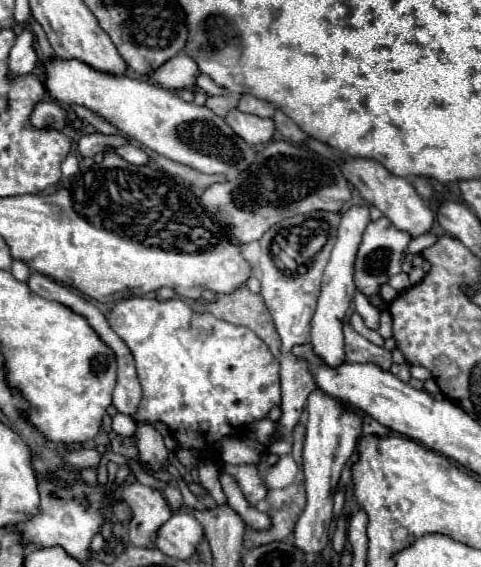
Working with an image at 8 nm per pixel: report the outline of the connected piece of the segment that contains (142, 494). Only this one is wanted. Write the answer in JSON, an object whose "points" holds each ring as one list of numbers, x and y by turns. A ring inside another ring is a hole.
{"points":[[136,482,122,490,122,498,128,500,134,510,132,524,128,526,130,544,138,548,156,548,158,530,172,516,170,506,160,490]]}

